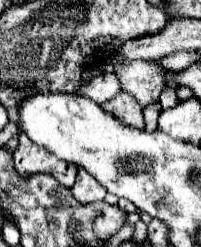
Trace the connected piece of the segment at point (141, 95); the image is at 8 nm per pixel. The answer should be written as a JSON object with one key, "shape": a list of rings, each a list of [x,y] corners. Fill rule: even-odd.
{"shape":[[[129,61],[115,73],[121,89],[131,93],[141,105],[155,103],[167,87],[167,71],[155,61]]]}

